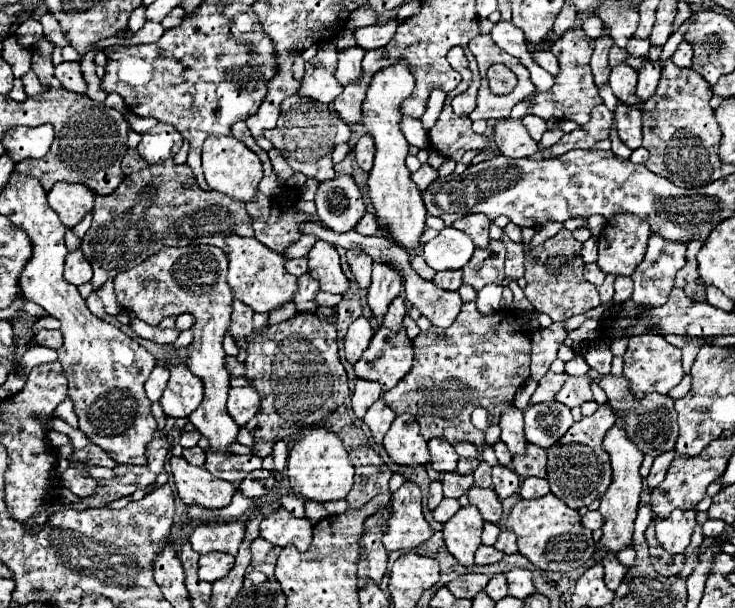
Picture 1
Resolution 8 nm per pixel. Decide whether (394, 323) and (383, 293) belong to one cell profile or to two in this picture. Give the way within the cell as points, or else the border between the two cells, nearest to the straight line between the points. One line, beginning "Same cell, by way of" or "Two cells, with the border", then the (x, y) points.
Two cells, with the border (383, 326), (381, 318), (386, 314), (386, 311), (388, 310), (390, 303), (392, 303), (392, 301), (395, 300), (396, 297), (400, 296)

